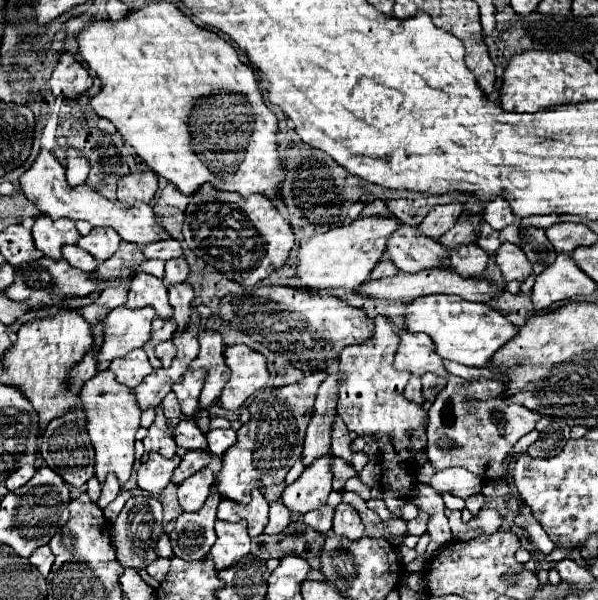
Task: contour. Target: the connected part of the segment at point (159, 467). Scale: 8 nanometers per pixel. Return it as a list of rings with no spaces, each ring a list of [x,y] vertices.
[[[149,452],[147,460],[139,468],[137,486],[147,492],[153,492],[153,494],[161,492],[171,482],[171,474],[179,466],[179,462],[181,462],[179,456],[167,460],[157,452]]]

